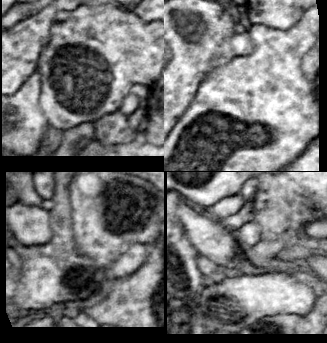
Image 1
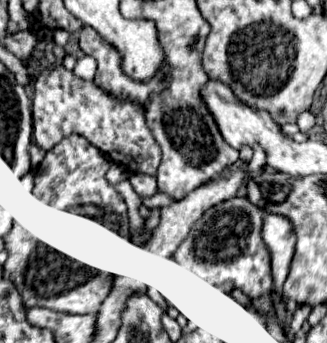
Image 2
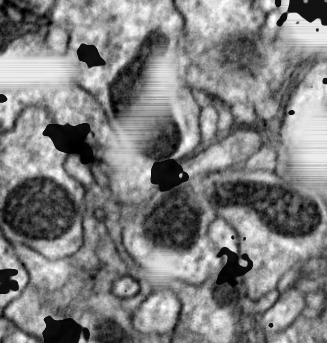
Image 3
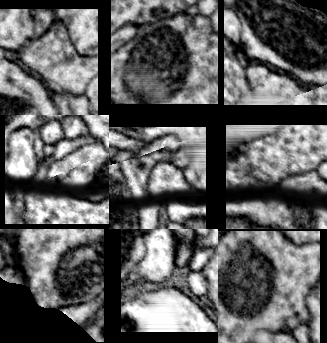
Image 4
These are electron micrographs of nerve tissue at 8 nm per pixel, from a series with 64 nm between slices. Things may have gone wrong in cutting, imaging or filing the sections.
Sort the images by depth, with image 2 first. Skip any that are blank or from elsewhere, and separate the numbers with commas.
2, 4, 3, 1

